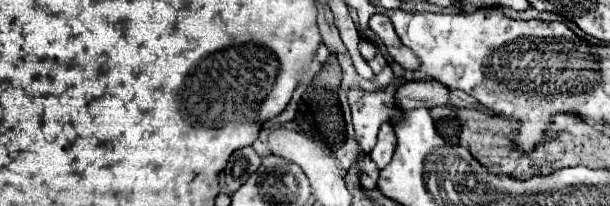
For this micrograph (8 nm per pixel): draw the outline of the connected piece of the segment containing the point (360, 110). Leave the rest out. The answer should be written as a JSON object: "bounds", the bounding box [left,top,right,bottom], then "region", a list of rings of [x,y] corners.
{"bounds":[349,82,401,154],"region":[[[399,82],[374,92],[363,92],[357,87],[349,90],[349,106],[353,114],[355,136],[361,148],[369,154],[377,142],[379,126],[383,122],[395,124],[401,116],[401,108],[395,104],[393,94]]]}

